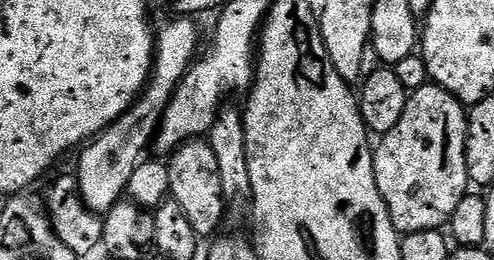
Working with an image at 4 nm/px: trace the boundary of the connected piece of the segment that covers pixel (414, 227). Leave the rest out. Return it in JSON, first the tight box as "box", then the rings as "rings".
{"box":[374,82,471,233],"rings":[[[427,82],[421,88],[413,89],[410,101],[406,103],[404,114],[400,118],[400,122],[395,128],[389,129],[385,133],[386,136],[382,140],[382,145],[377,145],[376,159],[374,162],[374,171],[378,173],[378,185],[382,191],[382,196],[386,200],[386,204],[390,208],[390,214],[394,218],[394,223],[398,225],[399,229],[405,230],[407,233],[411,232],[429,232],[431,230],[438,230],[451,223],[451,216],[460,202],[468,195],[468,188],[466,184],[471,183],[470,171],[466,165],[466,136],[470,132],[470,122],[468,119],[468,108],[463,101],[459,100],[449,88],[443,86],[438,82]]]}

